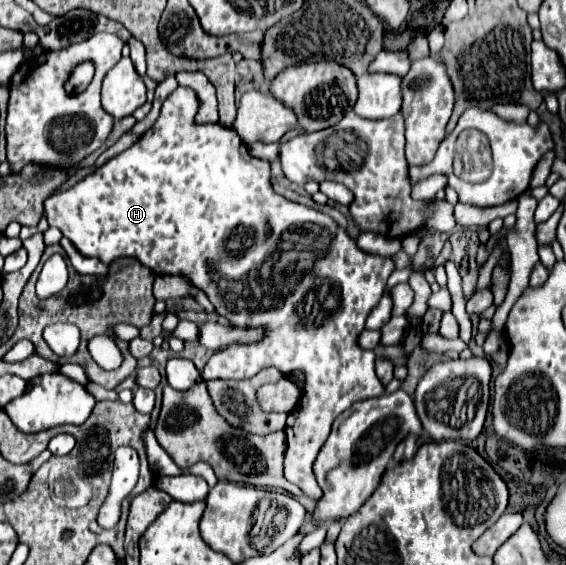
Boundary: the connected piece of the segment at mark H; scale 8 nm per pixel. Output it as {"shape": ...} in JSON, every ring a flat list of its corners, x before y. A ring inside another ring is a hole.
{"shape":[[176,88,162,104,156,124,142,134,140,142,108,160,90,176,84,176,72,188,48,198,44,202,46,218,80,254,98,258,106,266,124,256,138,258,156,276,186,276,210,298,216,312,228,318,232,326,252,324,252,328,265,328,264,336,254,344,234,343,218,350,204,366,202,378,244,380,268,366,278,368,284,376,290,376,292,372,304,374,304,396,300,398,298,408,290,412,286,424,288,450,284,474,305,496,320,500,322,488,316,482,312,466,330,434,334,418,354,402,384,394,384,386,372,366,376,356,372,350,362,350,358,346,358,336,396,266,390,256,360,250,344,228,338,226,336,234,336,222,330,216,278,196,270,186,270,164,252,158,234,130,220,124,196,124,197,110,195,92,189,88]]}

